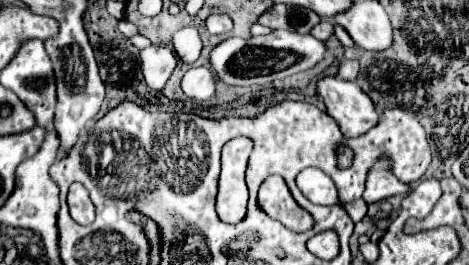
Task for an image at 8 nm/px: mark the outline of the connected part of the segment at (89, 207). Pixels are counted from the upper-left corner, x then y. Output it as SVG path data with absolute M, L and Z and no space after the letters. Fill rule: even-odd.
M73 183L69 187L67 203L69 203L69 213L73 221L77 221L79 225L89 225L95 219L95 207L89 199L87 189L81 183Z

